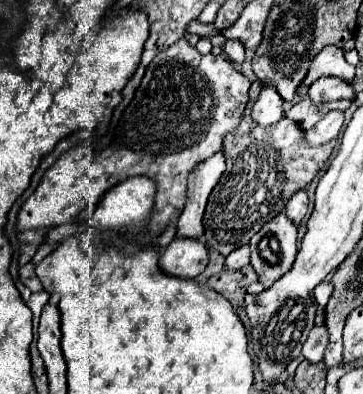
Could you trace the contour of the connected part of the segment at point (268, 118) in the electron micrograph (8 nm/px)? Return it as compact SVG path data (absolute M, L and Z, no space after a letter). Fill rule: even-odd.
M265 87L253 107L253 119L259 125L273 125L283 117L283 99L273 87Z

